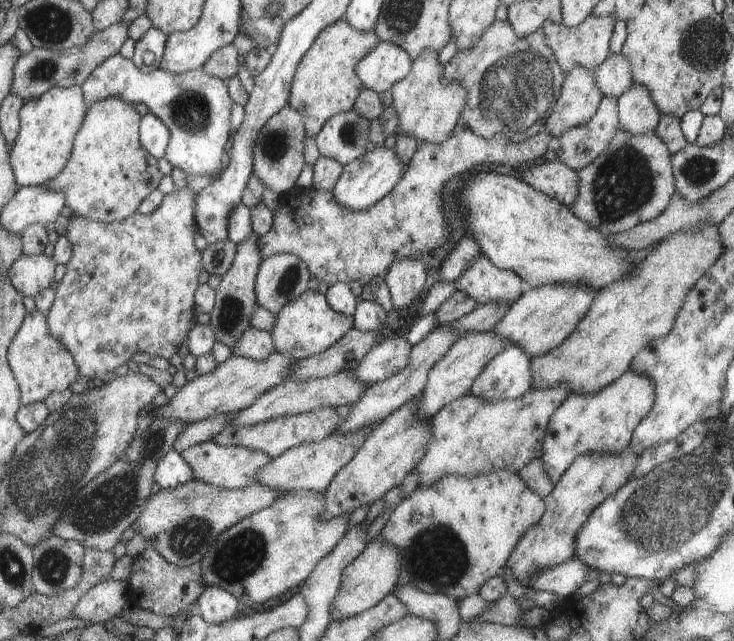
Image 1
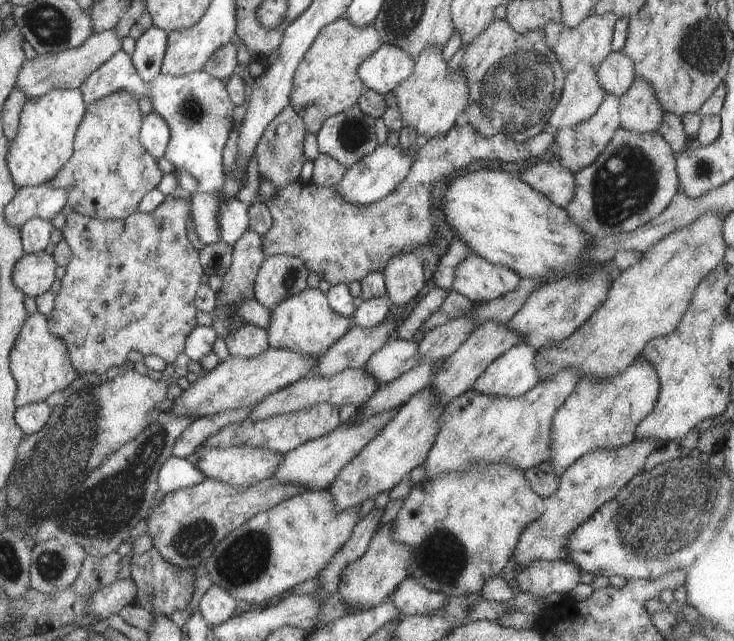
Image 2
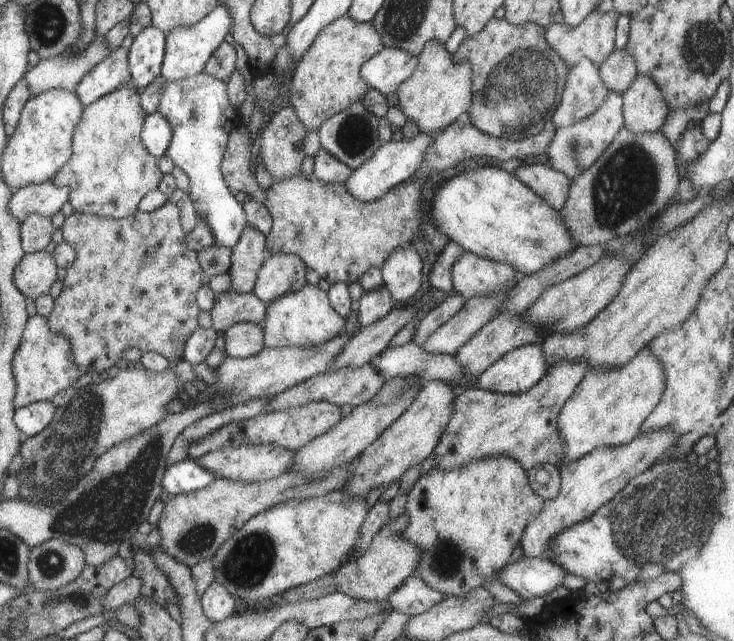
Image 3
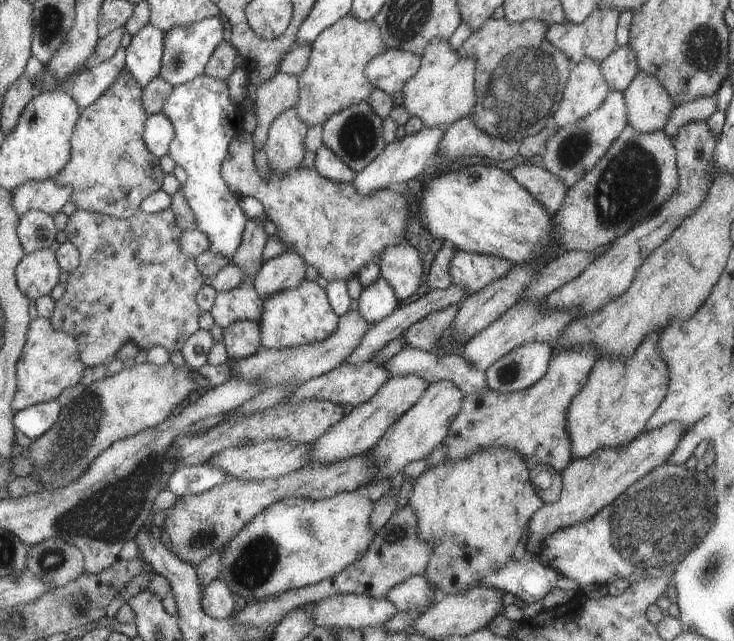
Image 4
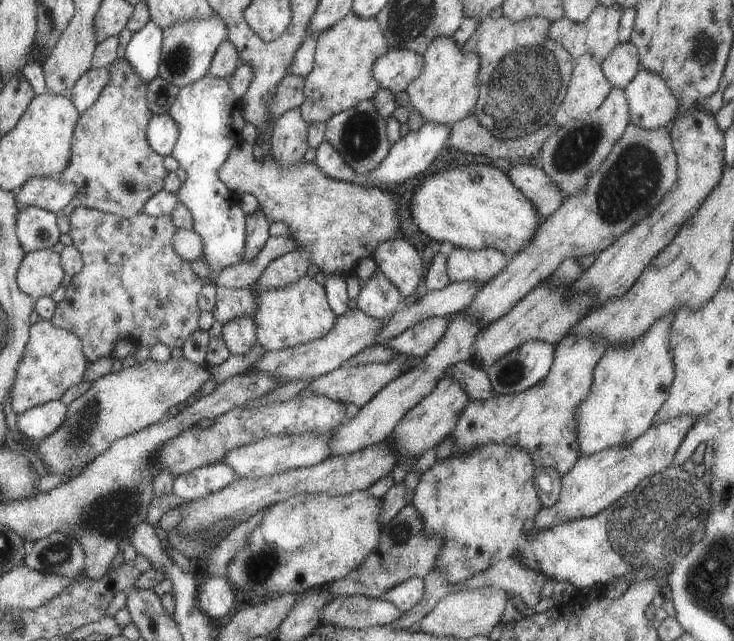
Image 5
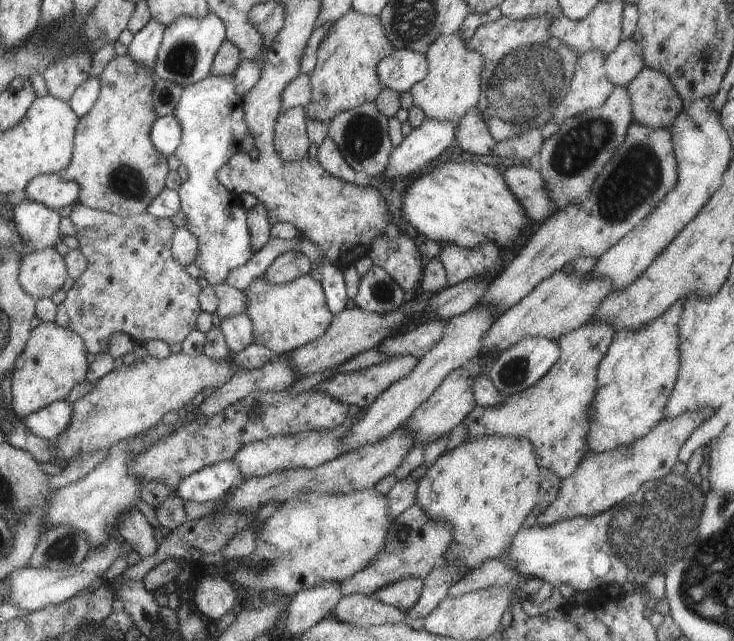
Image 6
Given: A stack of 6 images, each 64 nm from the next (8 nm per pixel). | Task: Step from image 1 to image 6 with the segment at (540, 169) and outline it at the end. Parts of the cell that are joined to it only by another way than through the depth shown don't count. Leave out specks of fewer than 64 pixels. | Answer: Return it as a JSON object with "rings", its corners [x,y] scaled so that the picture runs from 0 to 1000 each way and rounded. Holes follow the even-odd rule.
{"rings":[[[696,257],[685,268],[685,281],[711,317],[715,334],[728,351],[736,349],[752,334],[755,320],[751,304],[745,300],[743,278],[734,267]]]}

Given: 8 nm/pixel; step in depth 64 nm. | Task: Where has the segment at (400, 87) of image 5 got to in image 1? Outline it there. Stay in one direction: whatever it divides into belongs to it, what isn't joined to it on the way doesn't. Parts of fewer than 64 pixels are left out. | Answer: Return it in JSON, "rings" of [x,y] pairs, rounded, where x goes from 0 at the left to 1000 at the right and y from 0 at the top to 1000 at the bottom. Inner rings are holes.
{"rings":[[[515,62],[511,75],[489,94],[482,111],[499,139],[520,145],[554,119],[563,97],[552,76],[533,66]]]}

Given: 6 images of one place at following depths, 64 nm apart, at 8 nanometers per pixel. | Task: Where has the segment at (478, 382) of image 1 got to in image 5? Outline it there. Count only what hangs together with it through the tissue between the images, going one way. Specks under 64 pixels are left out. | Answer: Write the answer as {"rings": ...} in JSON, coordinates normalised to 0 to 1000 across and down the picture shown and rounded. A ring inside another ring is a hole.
{"rings":[[[719,530],[661,574],[677,616],[706,613],[737,593],[749,577],[757,540]]]}

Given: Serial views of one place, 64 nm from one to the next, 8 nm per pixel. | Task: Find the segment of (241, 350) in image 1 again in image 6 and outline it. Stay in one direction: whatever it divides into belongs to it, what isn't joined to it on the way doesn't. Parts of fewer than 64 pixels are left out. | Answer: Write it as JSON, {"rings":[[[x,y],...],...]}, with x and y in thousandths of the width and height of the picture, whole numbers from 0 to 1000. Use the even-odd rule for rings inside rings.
{"rings":[[[334,487],[301,495],[297,510],[307,529],[312,552],[324,551],[346,534],[343,502]]]}

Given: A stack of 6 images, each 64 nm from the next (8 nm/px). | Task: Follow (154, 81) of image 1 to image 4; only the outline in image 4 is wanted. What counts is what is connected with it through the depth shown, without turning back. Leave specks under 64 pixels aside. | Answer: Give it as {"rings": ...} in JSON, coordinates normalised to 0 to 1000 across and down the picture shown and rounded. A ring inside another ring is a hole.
{"rings":[[[162,72],[146,94],[121,101],[102,120],[95,151],[110,172],[128,161],[161,122],[161,112],[170,106],[170,90],[172,75]],[[277,115],[255,129],[234,134],[219,175],[237,200],[229,242],[252,267],[253,279],[247,289],[234,268],[223,271],[218,295],[232,304],[241,296],[247,298],[264,334],[266,357],[283,371],[282,390],[315,409],[330,378],[328,362],[337,340],[324,306],[315,300],[301,273],[302,254],[312,242],[315,218],[323,209],[323,175],[315,159],[308,126]]]}

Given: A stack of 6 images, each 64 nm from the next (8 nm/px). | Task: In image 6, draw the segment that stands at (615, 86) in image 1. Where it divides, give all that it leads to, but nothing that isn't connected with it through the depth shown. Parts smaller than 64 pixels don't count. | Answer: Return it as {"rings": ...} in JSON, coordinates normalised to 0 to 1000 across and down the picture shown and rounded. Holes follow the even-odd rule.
{"rings":[[[860,59],[846,62],[827,86],[826,112],[835,133],[854,134],[876,105],[875,75]]]}

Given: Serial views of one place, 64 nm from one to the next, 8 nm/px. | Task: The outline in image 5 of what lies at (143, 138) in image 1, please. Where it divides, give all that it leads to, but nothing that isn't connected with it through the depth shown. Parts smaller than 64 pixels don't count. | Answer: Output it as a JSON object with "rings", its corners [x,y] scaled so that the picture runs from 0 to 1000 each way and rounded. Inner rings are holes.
{"rings":[[[228,178],[204,181],[199,214],[208,237],[228,243],[241,218],[243,200],[238,189]]]}

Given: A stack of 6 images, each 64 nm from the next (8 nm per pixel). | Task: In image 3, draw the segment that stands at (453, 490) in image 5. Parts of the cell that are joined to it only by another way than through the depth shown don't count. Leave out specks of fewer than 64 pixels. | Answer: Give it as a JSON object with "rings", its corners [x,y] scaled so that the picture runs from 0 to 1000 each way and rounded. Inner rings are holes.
{"rings":[[[691,710],[662,711],[616,732],[587,732],[571,741],[554,769],[549,800],[556,805],[556,821],[550,838],[575,855],[565,895],[604,930],[629,928],[684,889],[715,827],[715,814],[726,810],[743,786],[723,761],[713,727]]]}

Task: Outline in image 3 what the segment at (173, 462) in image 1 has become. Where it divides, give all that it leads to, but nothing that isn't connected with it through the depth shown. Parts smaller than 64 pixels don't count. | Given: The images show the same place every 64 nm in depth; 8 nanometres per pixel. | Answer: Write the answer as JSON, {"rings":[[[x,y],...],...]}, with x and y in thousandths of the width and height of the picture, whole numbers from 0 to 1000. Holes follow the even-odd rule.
{"rings":[[[252,715],[248,719],[228,725],[221,743],[221,763],[232,772],[260,768],[296,747],[292,736]]]}

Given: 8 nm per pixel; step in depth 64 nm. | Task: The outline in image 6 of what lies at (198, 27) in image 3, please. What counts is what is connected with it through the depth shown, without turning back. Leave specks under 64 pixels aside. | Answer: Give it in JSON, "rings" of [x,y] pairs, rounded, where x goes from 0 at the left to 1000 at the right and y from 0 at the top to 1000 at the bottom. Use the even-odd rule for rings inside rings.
{"rings":[[[283,19],[274,28],[243,25],[221,50],[207,112],[213,122],[248,136],[268,129],[287,115],[292,87],[307,64],[308,42],[293,22]]]}

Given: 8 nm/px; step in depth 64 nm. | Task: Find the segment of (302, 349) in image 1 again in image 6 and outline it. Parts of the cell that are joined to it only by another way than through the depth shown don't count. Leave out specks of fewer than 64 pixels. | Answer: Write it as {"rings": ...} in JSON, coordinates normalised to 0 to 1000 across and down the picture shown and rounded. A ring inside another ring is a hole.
{"rings":[[[420,427],[380,443],[368,441],[358,431],[350,432],[328,456],[337,470],[332,487],[342,498],[346,534],[373,549],[375,557],[432,529],[454,502],[454,488],[444,476],[443,452]]]}

